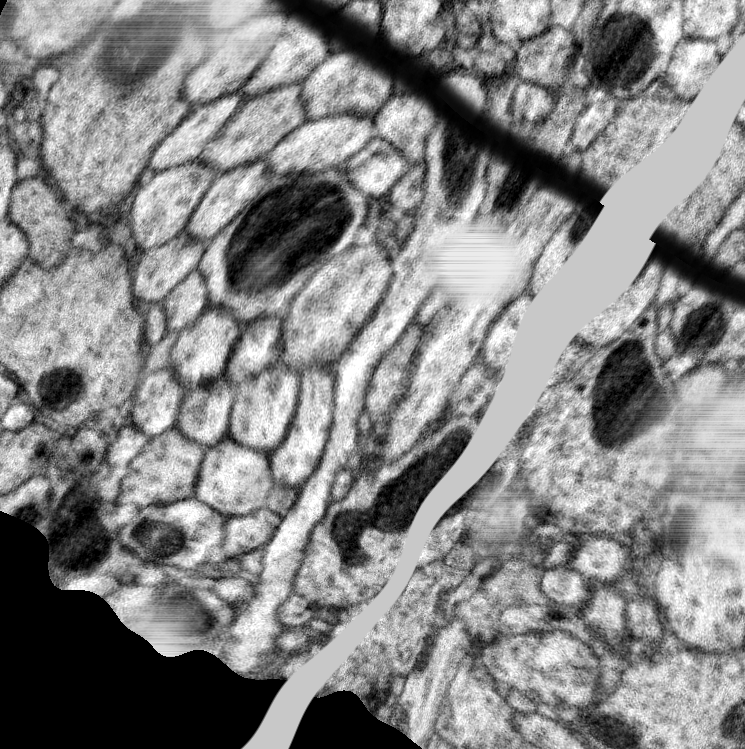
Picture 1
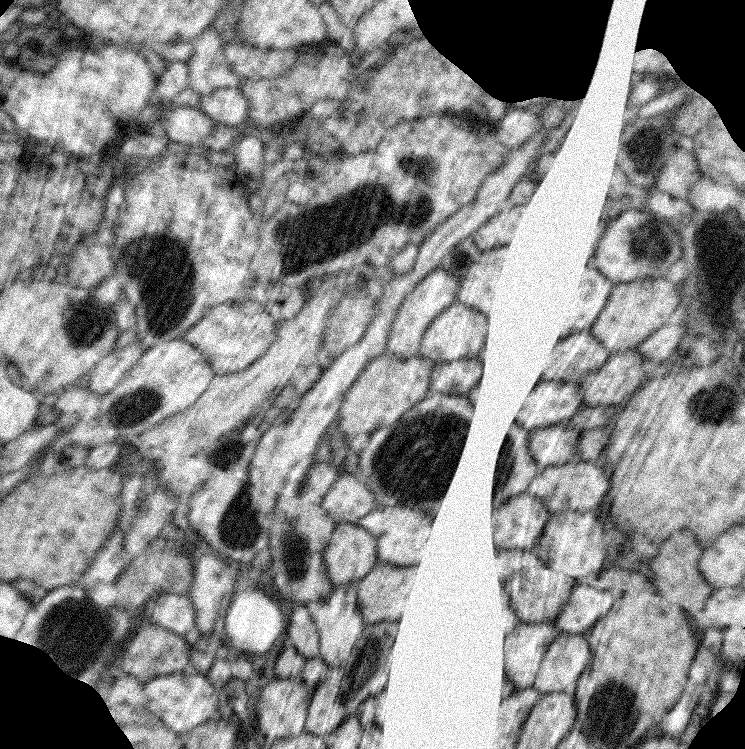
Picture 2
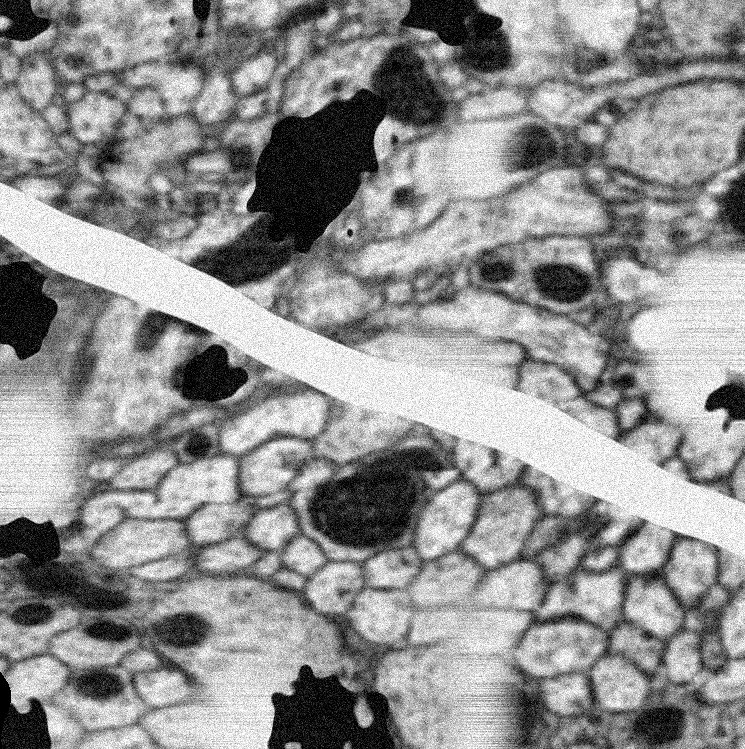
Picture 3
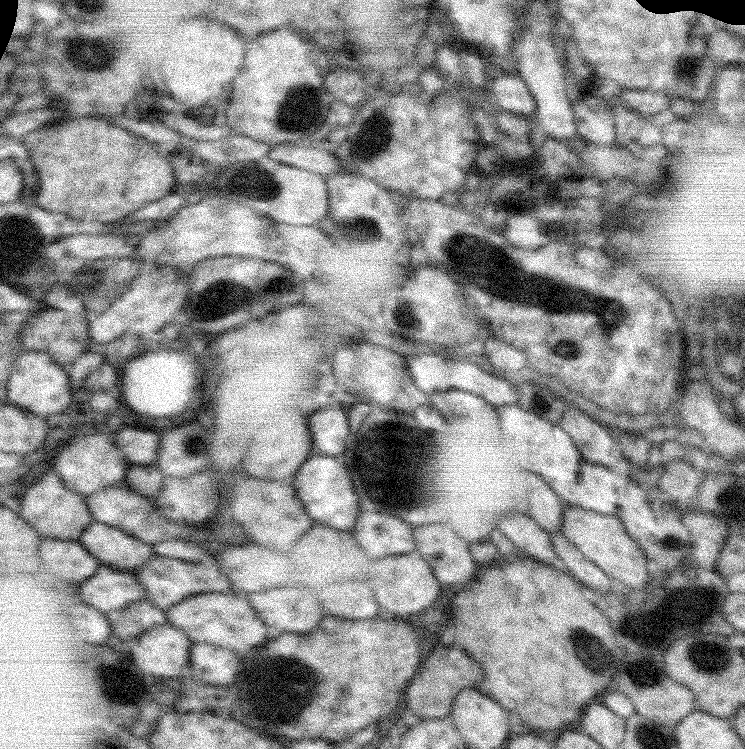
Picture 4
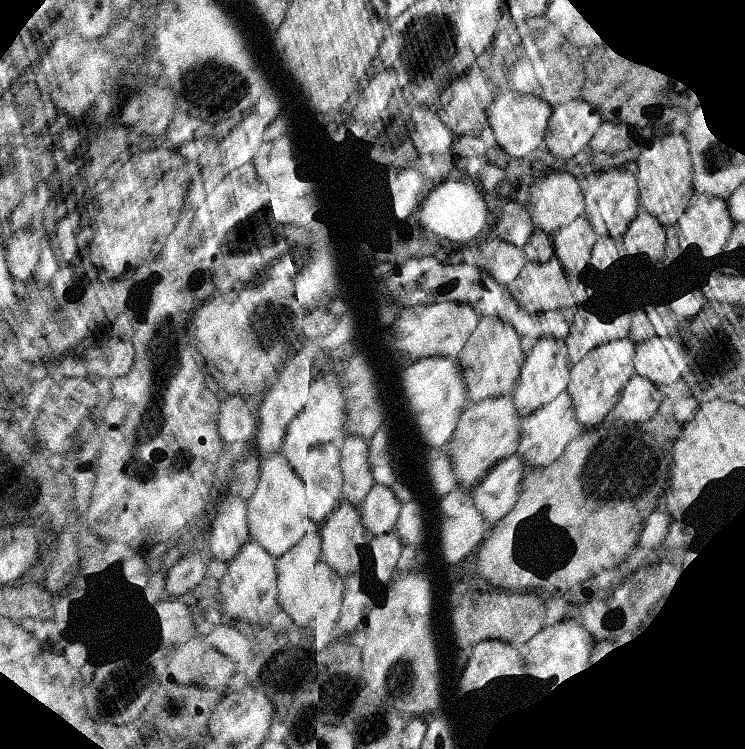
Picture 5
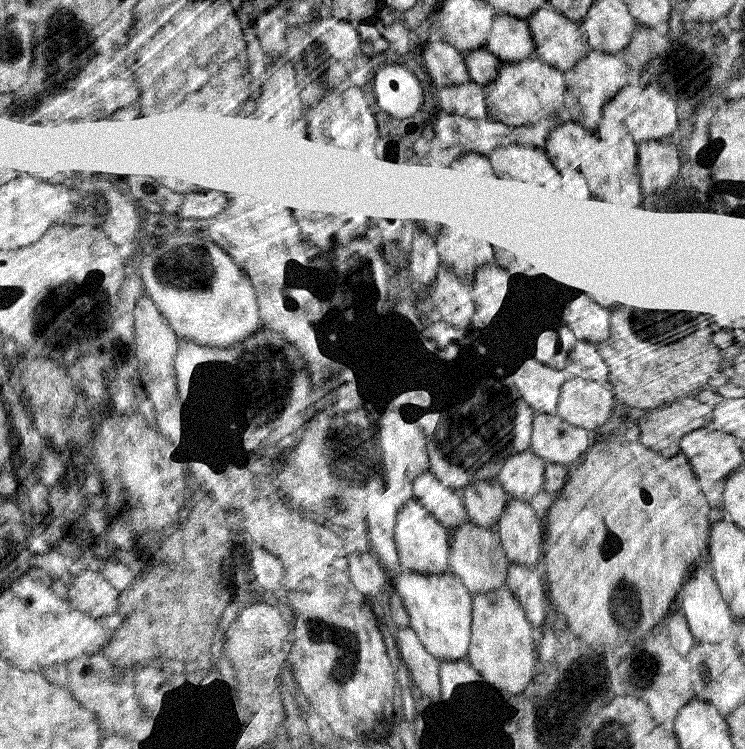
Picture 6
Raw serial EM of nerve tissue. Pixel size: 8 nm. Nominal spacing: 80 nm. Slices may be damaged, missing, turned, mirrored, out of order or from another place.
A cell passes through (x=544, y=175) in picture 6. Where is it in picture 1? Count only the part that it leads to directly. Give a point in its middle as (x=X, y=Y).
(x=357, y=83)

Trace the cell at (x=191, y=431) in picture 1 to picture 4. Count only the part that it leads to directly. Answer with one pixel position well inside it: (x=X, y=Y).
(x=535, y=497)

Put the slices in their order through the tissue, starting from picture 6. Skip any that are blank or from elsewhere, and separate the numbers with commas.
6, 5, 4, 3, 2, 1

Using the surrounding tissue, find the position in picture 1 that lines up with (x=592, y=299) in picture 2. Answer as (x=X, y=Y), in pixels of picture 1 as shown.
(x=214, y=475)

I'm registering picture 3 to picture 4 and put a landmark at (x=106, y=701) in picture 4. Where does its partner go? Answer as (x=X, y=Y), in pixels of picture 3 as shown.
(x=678, y=744)

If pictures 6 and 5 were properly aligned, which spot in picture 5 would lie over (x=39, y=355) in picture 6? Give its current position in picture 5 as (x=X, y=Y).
(x=169, y=85)

